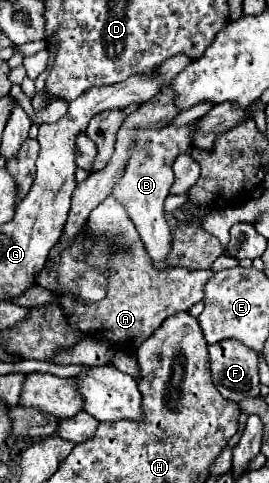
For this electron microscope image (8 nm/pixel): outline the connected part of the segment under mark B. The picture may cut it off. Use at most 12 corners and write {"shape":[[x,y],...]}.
{"shape":[[198,121],[136,127],[112,195],[156,267],[172,231],[164,199],[172,163],[190,151]]}

